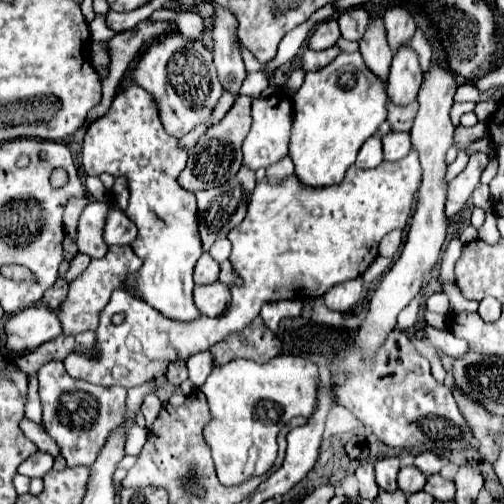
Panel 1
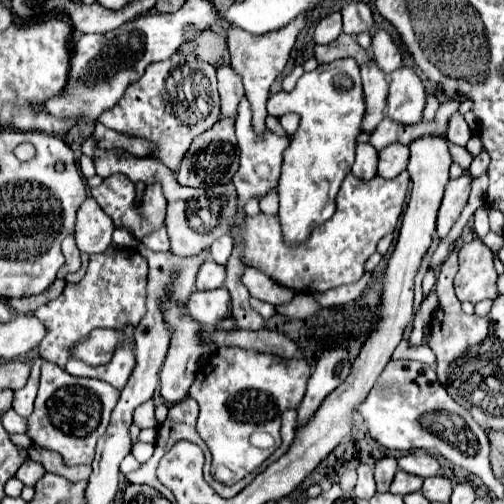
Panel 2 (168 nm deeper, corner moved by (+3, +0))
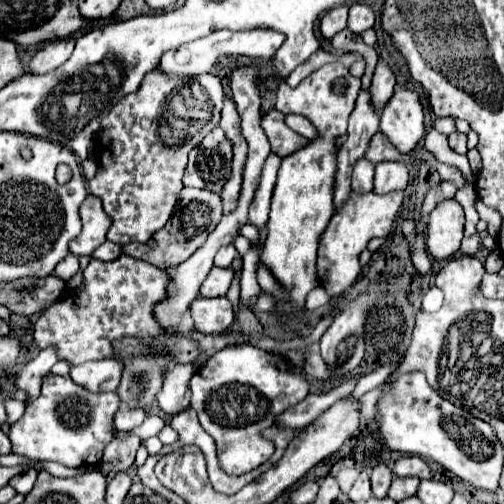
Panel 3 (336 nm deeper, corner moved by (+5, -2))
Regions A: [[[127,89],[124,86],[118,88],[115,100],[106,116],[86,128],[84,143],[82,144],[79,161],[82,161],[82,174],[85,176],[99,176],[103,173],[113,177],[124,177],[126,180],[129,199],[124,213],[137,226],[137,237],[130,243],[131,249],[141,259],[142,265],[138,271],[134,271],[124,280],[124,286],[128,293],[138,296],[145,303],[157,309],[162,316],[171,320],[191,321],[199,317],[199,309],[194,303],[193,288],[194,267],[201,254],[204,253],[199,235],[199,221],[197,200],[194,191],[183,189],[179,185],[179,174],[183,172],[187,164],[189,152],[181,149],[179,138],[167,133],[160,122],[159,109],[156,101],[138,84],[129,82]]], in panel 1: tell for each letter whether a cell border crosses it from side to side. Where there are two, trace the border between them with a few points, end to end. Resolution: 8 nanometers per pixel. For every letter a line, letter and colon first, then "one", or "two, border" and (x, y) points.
A: one

